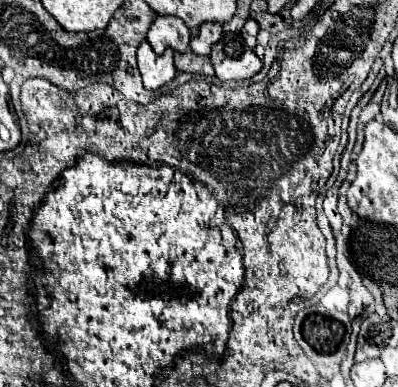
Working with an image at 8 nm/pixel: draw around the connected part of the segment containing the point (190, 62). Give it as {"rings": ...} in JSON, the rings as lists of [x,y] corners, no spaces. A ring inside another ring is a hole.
{"rings":[[[187,51],[187,53],[175,53],[175,67],[179,71],[193,73],[193,75],[209,75],[209,77],[215,75],[209,57],[201,57],[201,55],[195,55],[191,51]]]}

